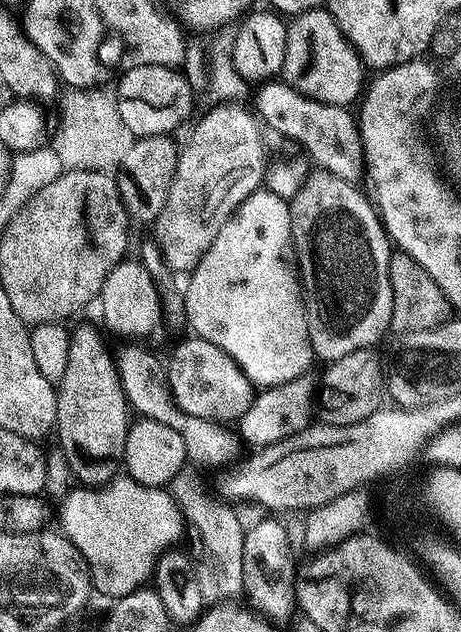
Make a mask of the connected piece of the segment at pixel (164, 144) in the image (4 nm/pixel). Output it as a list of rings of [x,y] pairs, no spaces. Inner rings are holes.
[[[170,135],[145,136],[134,141],[124,161],[117,169],[119,197],[132,221],[150,225],[161,214],[167,201],[169,186],[173,182],[175,167],[179,161],[179,148]]]

